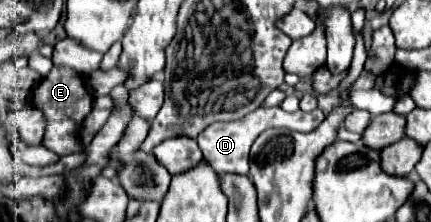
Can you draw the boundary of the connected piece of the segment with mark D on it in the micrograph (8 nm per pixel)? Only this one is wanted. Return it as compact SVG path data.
M258 107L256 111L248 113L244 119L238 121L228 121L228 123L212 123L208 125L196 139L198 139L198 147L204 155L204 161L210 163L210 167L218 173L248 173L248 151L250 145L254 143L254 139L270 129L270 127L279 127L284 129L294 129L294 131L312 131L320 125L322 111L314 109L312 113L304 113L304 111L296 111L296 113L286 113L280 107Z

